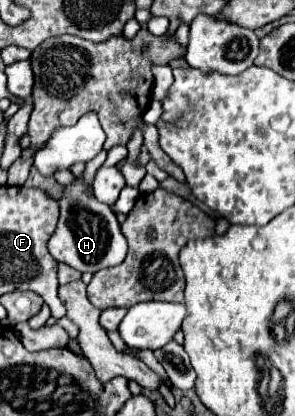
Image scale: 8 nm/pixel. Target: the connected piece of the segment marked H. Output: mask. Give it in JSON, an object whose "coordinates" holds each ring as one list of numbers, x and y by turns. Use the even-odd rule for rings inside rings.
{"coordinates":[[101,151,97,157,93,157,87,165,81,177,77,177,75,183,63,187,63,195,59,199,59,221,53,231,53,235,47,241,47,249,51,257,57,263,67,263,69,267,77,269,79,273,97,273,105,267,113,267,123,263,127,255,127,241,119,229,119,223,115,219,115,213,99,203,93,195,87,193,97,169,103,165,107,153]]}

